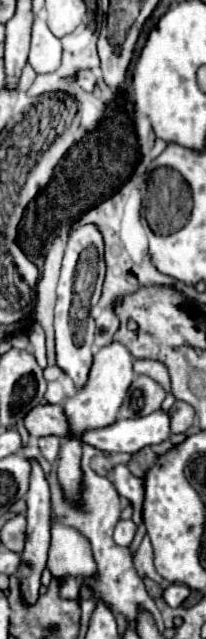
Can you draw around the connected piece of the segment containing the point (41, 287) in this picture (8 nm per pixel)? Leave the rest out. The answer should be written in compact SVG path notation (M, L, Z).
M56 236L46 254L42 276L36 284L36 322L42 324L46 332L46 348L48 348L48 366L56 364L54 352L54 302L56 302L56 284L60 276L60 262L64 254L64 240Z

